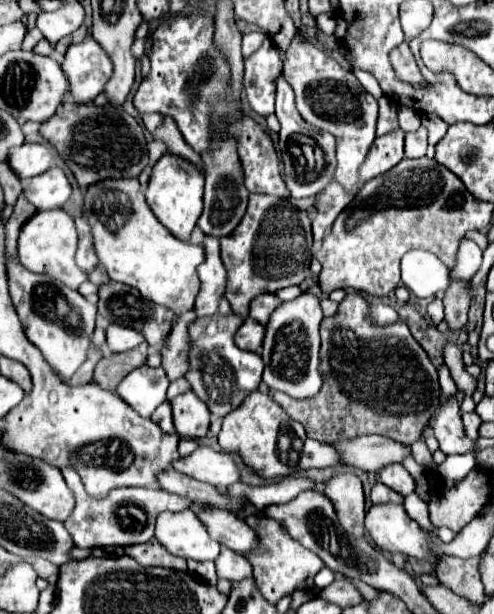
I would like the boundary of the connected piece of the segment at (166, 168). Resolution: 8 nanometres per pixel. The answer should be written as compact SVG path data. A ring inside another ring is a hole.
M166 152L152 168L150 184L146 188L146 200L156 218L180 240L190 240L190 234L196 226L196 220L202 214L202 192L204 192L204 174L196 164L188 162L182 156Z

